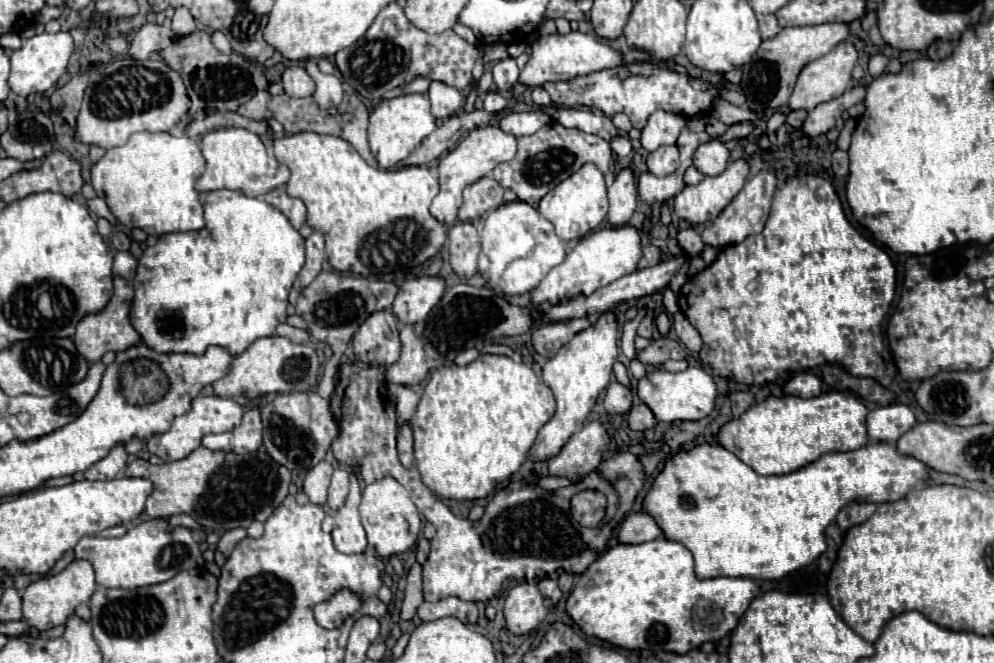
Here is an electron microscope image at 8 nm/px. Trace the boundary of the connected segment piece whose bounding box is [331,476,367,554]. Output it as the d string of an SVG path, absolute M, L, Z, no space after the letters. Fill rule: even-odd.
M357 476L351 478L351 492L345 504L335 514L333 528L333 544L343 554L361 554L367 548L365 530L359 520L359 504L361 504L361 486Z

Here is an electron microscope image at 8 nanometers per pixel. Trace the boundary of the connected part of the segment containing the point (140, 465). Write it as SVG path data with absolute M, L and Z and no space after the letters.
M199 446L187 458L161 466L153 466L147 460L135 458L127 466L125 474L149 478L153 482L155 490L145 504L145 512L151 518L189 514L211 530L231 530L239 526L249 528L253 520L267 520L273 510L285 500L287 488L291 484L291 472L285 466L273 462L263 446L255 452L245 454L245 472L243 456Z

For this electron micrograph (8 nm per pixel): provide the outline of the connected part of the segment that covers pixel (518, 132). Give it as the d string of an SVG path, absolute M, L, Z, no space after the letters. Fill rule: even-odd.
M537 110L537 112L513 112L513 114L505 116L499 122L499 126L501 126L501 130L505 130L513 136L525 136L525 134L535 134L549 122L551 122L551 116L543 110Z

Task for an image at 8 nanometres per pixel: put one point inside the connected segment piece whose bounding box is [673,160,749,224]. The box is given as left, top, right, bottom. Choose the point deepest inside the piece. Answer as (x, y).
(700, 204)

